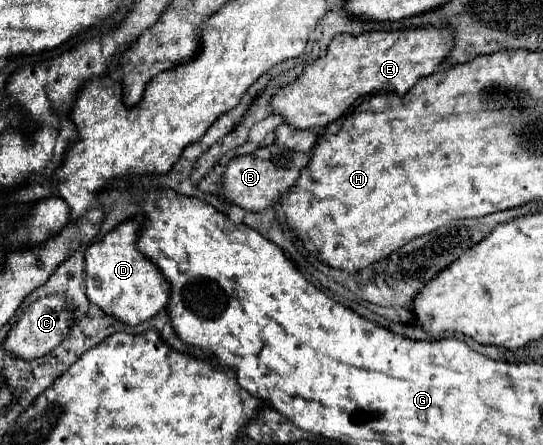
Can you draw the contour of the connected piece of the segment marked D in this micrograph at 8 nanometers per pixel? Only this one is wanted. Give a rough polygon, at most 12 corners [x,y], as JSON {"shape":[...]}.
{"shape":[[141,220],[85,250],[89,302],[137,326],[171,286],[137,250]]}

